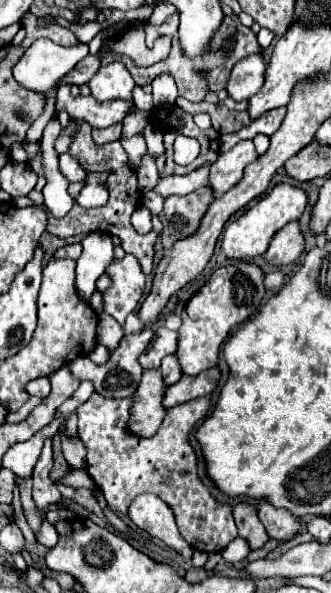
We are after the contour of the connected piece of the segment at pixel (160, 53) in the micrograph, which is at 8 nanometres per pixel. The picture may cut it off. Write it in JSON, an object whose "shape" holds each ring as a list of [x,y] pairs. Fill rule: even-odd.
{"shape":[[[139,27],[139,29],[128,29],[121,38],[106,39],[105,49],[111,49],[120,56],[131,57],[137,66],[149,67],[157,61],[163,61],[169,55],[171,41],[169,39],[157,39],[155,47],[147,49],[143,27]]]}

